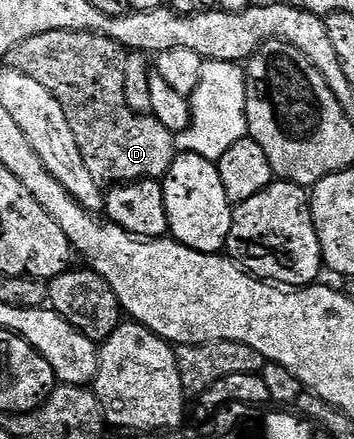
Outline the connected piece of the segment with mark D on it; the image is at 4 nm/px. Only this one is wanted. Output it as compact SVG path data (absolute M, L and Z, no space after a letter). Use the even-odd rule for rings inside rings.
M47 32L38 34L28 39L27 47L31 48L54 48L52 54L61 72L48 72L45 75L44 64L40 60L33 62L30 72L53 89L70 86L70 98L61 99L65 114L71 124L74 136L81 149L82 158L94 178L94 182L101 186L115 186L117 184L132 184L135 180L160 180L167 174L173 160L176 159L176 137L169 128L162 126L155 116L145 114L139 116L136 112L128 109L124 101L124 59L125 49L115 44L110 38L98 36L94 32Z

